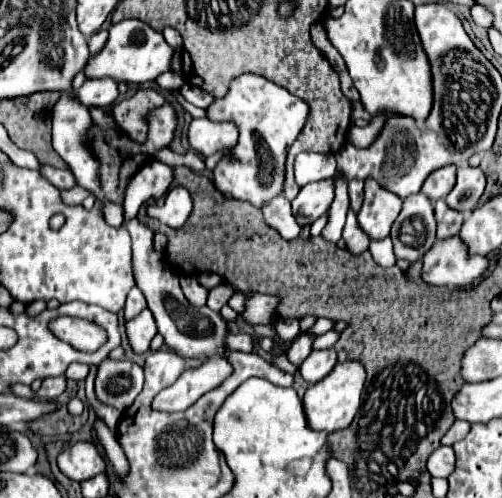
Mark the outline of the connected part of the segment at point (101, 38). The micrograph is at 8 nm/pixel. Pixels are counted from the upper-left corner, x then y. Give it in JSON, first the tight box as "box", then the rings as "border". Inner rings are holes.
{"box":[89,28,109,56],"border":[[[101,28],[97,34],[93,34],[93,36],[89,38],[89,50],[91,50],[91,54],[93,54],[93,56],[95,56],[99,50],[103,50],[103,46],[105,46],[107,38],[109,38],[107,28]]]}

